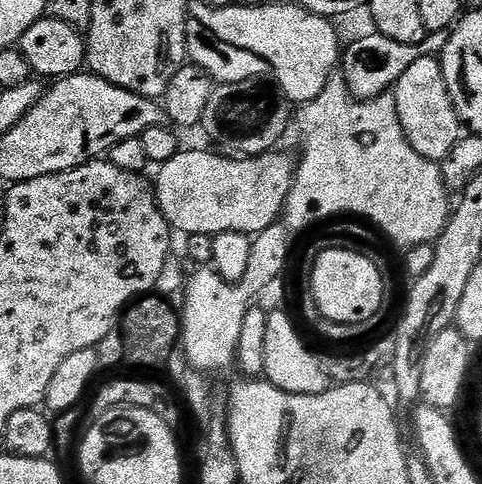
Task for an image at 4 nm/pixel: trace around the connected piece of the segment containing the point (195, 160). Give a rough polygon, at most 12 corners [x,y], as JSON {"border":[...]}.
{"border":[[180,150],[158,168],[172,232],[254,237],[280,220],[281,152]]}

